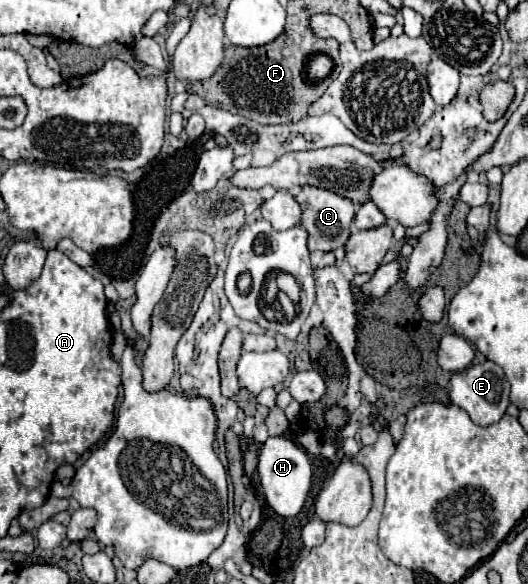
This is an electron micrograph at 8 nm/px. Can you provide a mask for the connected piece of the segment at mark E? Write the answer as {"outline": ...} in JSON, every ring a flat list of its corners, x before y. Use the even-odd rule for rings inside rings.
{"outline":[[487,360,483,364,475,364,461,372,455,372,449,380,449,398,451,398,451,404,463,408,475,424,489,426,499,422,499,418,505,414,509,406,509,382,503,374,503,368]]}

